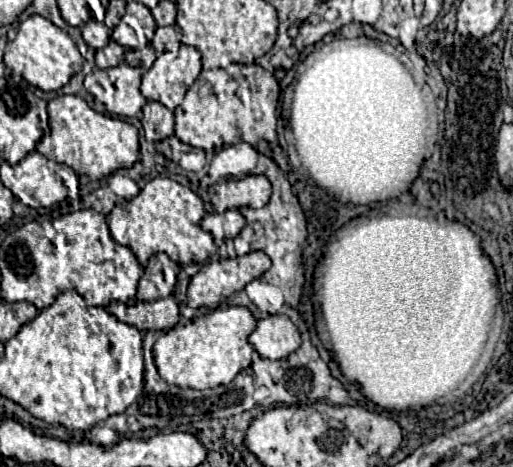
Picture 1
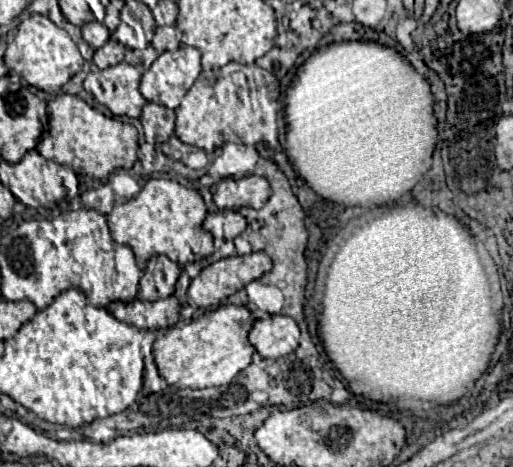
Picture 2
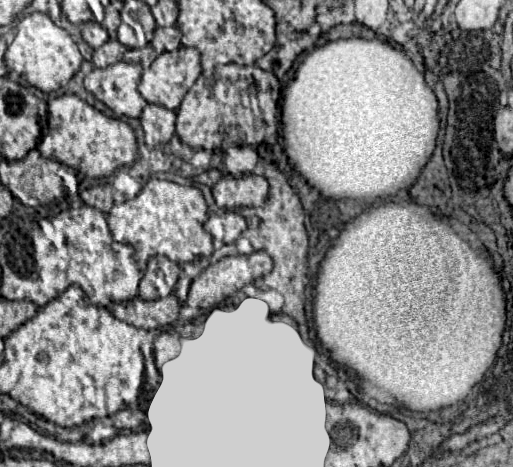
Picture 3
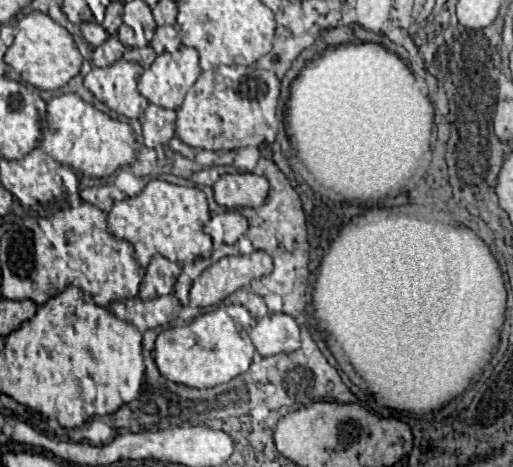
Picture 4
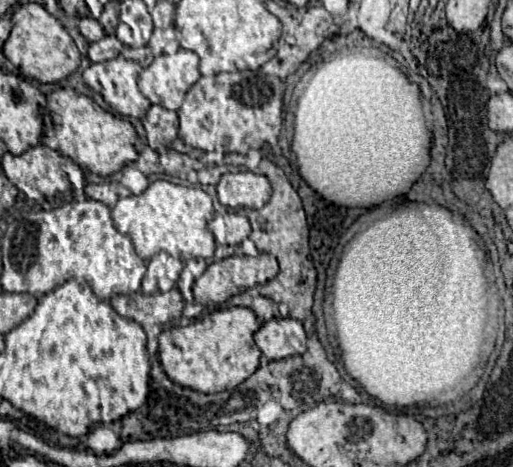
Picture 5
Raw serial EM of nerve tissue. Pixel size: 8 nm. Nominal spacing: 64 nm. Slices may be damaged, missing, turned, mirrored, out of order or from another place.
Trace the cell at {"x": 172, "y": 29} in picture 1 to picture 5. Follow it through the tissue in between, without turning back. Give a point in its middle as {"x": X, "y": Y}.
{"x": 164, "y": 41}

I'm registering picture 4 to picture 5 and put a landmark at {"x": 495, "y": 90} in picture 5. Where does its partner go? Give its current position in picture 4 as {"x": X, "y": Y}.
{"x": 504, "y": 87}

